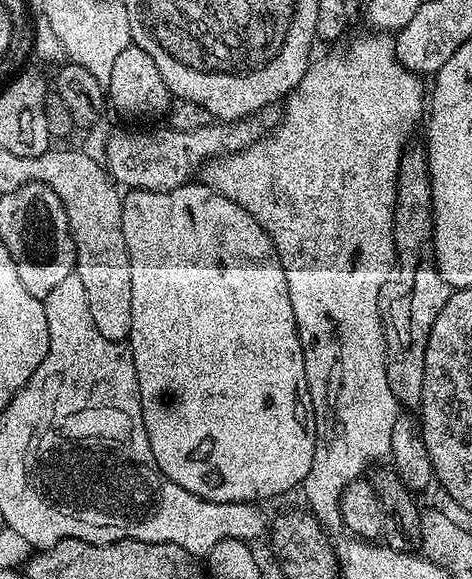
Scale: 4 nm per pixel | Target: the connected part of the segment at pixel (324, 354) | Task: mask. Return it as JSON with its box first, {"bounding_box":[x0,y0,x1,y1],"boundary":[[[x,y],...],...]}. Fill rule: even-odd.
{"bounding_box":[199,34,427,530],"boundary":[[[373,34],[377,36],[361,36],[353,45],[350,46],[346,52],[337,52],[334,56],[325,56],[322,60],[314,59],[310,63],[309,68],[303,74],[303,78],[299,82],[299,86],[294,92],[289,93],[287,97],[287,105],[289,109],[281,116],[281,125],[274,130],[273,133],[264,135],[261,139],[251,146],[239,150],[238,152],[231,152],[227,156],[217,156],[214,160],[209,160],[202,164],[199,169],[200,183],[211,186],[211,190],[215,190],[219,194],[223,194],[223,198],[231,198],[231,202],[235,202],[239,206],[243,206],[243,210],[247,210],[247,214],[251,214],[251,218],[255,218],[255,222],[259,222],[259,226],[263,226],[265,233],[273,239],[273,249],[277,252],[279,262],[285,271],[287,278],[287,294],[291,294],[291,310],[295,314],[295,322],[297,323],[297,333],[299,334],[299,342],[303,346],[303,358],[305,359],[305,369],[307,370],[307,382],[309,383],[309,393],[311,394],[311,402],[313,403],[313,424],[317,427],[317,441],[315,442],[315,454],[311,462],[311,470],[307,470],[307,478],[303,485],[305,491],[305,500],[308,511],[312,513],[317,519],[325,526],[326,529],[333,530],[333,528],[340,529],[341,511],[339,510],[339,502],[343,490],[351,482],[362,479],[366,475],[367,469],[370,466],[376,465],[381,460],[388,457],[391,453],[391,429],[395,427],[395,418],[399,415],[399,405],[395,394],[391,394],[391,386],[387,382],[387,370],[385,369],[385,333],[381,330],[381,311],[379,310],[379,290],[383,290],[383,282],[387,282],[387,278],[391,275],[395,267],[395,257],[393,254],[393,223],[395,222],[395,208],[397,202],[397,175],[399,174],[399,166],[401,165],[401,155],[405,153],[407,141],[405,139],[409,136],[409,131],[416,126],[417,123],[422,123],[423,117],[427,112],[427,88],[421,85],[422,77],[415,72],[409,72],[402,64],[397,62],[397,45],[394,37],[389,34]]]}

